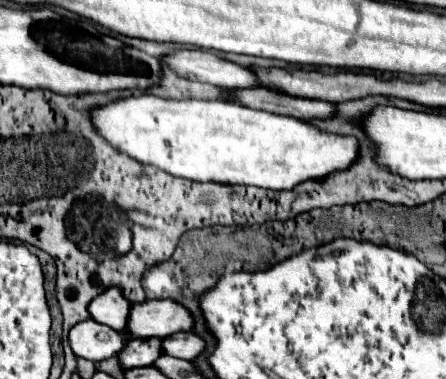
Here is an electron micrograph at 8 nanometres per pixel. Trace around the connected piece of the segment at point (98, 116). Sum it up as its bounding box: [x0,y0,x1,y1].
[92,94,360,190]

